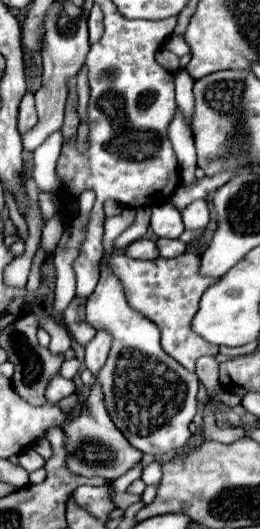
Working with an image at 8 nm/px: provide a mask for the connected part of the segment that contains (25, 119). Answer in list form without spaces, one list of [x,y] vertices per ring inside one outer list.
[[[26,93],[24,101],[22,101],[22,107],[18,111],[18,129],[20,129],[20,133],[30,131],[36,125],[36,121],[38,121],[38,117],[36,117],[36,107],[34,107],[34,95]]]

